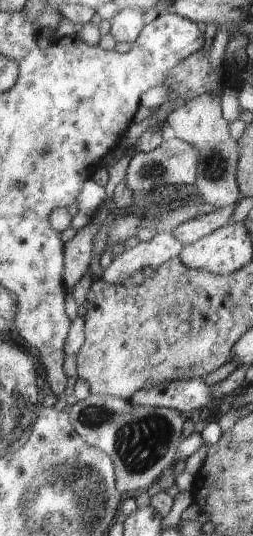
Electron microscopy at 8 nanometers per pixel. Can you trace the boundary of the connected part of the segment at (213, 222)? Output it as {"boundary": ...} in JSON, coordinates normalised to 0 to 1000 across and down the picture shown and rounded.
{"boundary":[[[929,382],[854,390],[830,399],[802,399],[735,418],[711,420],[680,431],[731,457],[767,455],[775,450],[818,442],[897,420],[917,409],[917,397],[933,390]]]}

